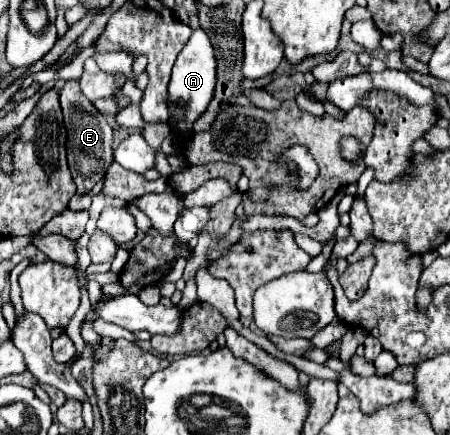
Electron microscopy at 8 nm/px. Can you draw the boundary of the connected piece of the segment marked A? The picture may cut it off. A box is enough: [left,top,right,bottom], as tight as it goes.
[168,29,216,131]

